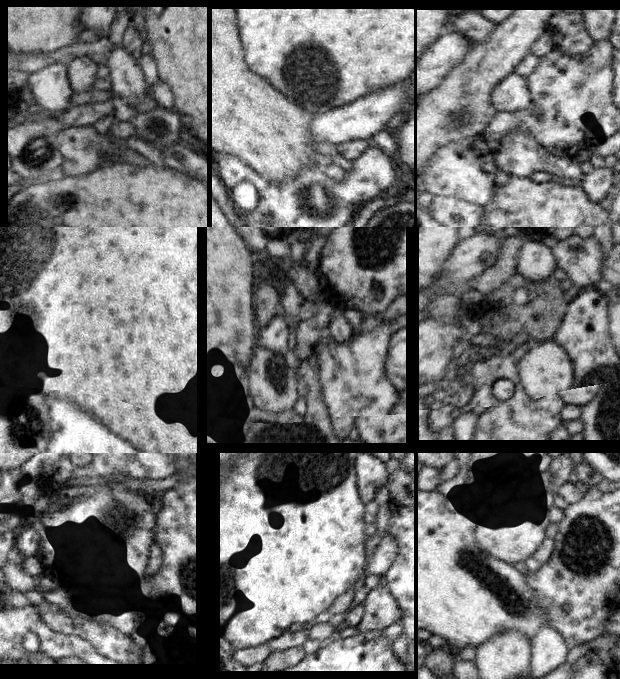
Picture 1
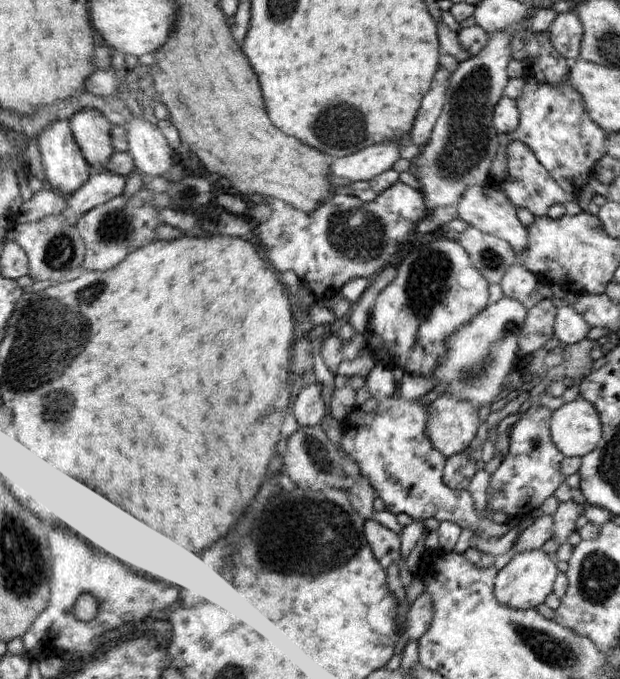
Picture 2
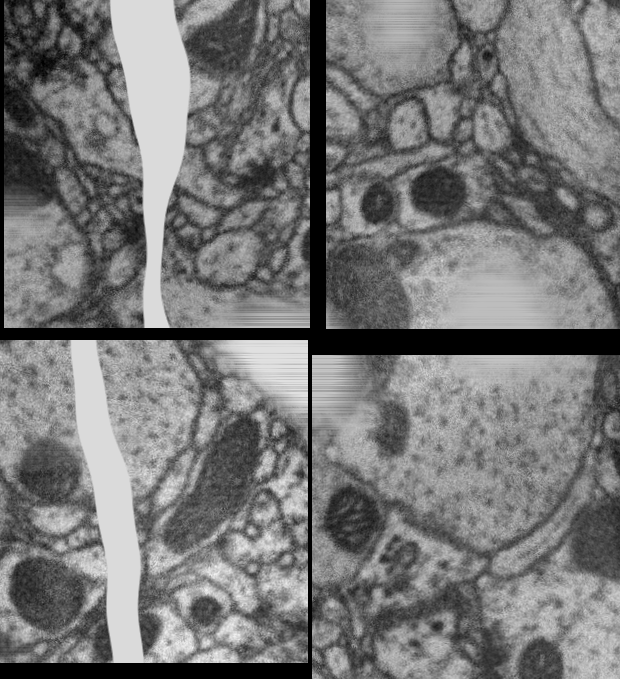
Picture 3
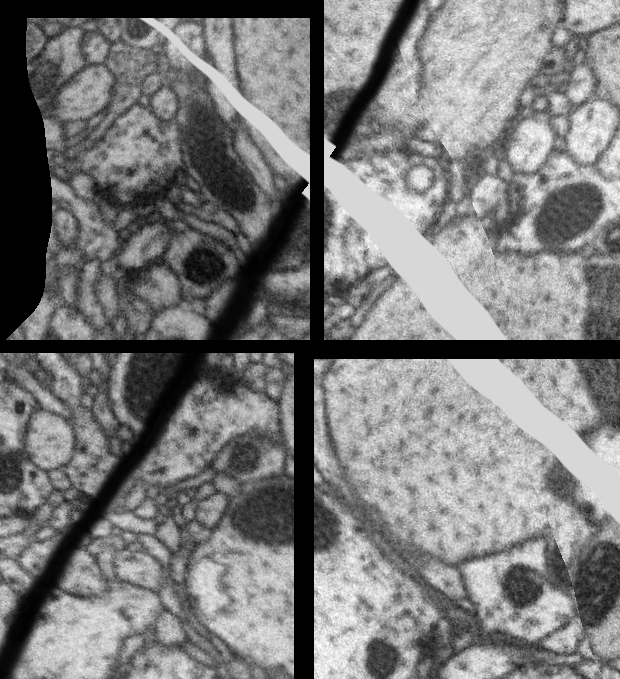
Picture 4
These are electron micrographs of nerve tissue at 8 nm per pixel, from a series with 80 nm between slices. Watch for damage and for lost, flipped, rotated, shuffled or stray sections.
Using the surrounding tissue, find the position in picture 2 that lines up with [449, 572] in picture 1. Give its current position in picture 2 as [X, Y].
[479, 627]

